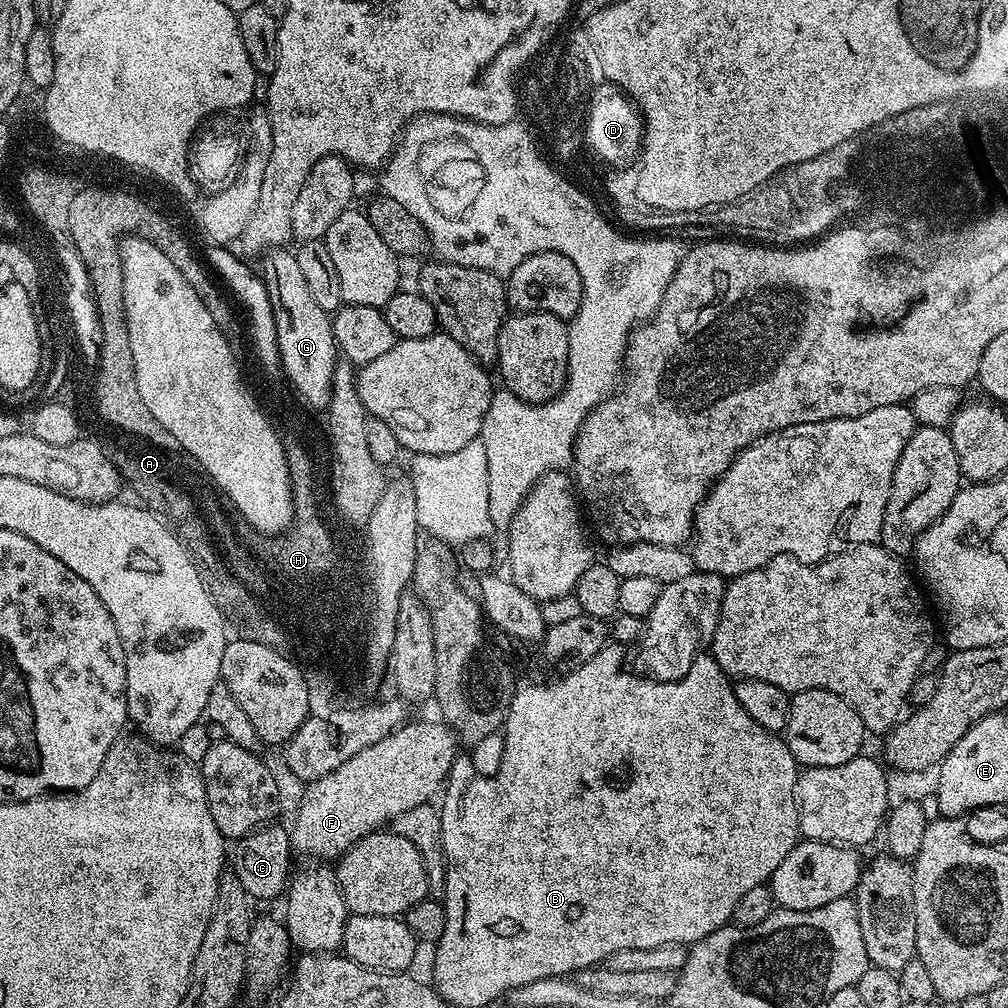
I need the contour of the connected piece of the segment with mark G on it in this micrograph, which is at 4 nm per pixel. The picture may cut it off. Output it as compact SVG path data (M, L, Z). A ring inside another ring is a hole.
M273 246L263 253L262 277L273 307L274 326L277 327L278 350L283 379L292 383L299 403L305 409L327 409L332 401L332 375L338 363L338 349L332 333L330 313L318 306L310 295L295 251L284 246Z

